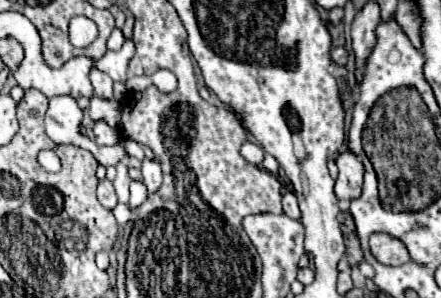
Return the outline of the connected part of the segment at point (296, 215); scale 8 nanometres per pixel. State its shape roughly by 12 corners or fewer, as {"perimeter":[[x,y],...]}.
{"perimeter":[[296,195],[282,197],[284,213],[292,219],[300,219]]}

